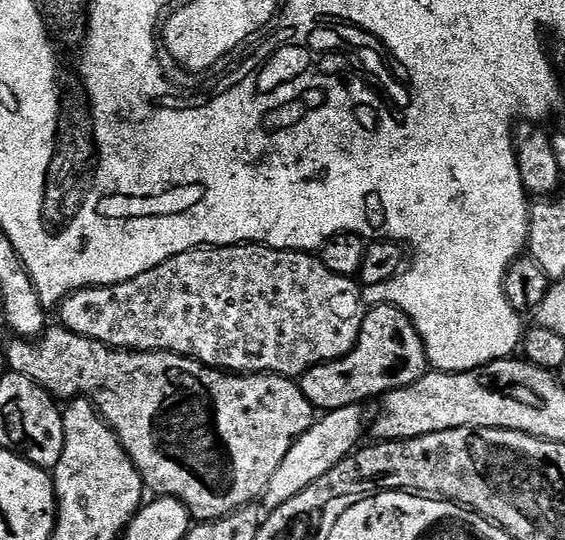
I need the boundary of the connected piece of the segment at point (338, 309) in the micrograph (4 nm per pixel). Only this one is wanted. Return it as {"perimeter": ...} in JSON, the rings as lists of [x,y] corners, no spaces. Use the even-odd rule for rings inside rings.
{"perimeter":[[[243,244],[241,246],[212,246],[200,250],[189,250],[172,256],[172,260],[164,260],[152,272],[144,272],[144,276],[136,276],[132,280],[124,280],[115,286],[89,286],[70,294],[57,307],[61,325],[85,338],[102,342],[115,350],[159,350],[172,352],[185,358],[194,358],[203,362],[205,366],[212,366],[216,370],[224,370],[231,374],[278,374],[282,378],[301,379],[313,366],[325,362],[335,362],[342,358],[356,344],[360,336],[360,328],[364,317],[362,306],[363,287],[354,278],[336,276],[336,272],[328,272],[324,268],[321,257],[301,250],[274,250],[271,246],[255,246]]]}

